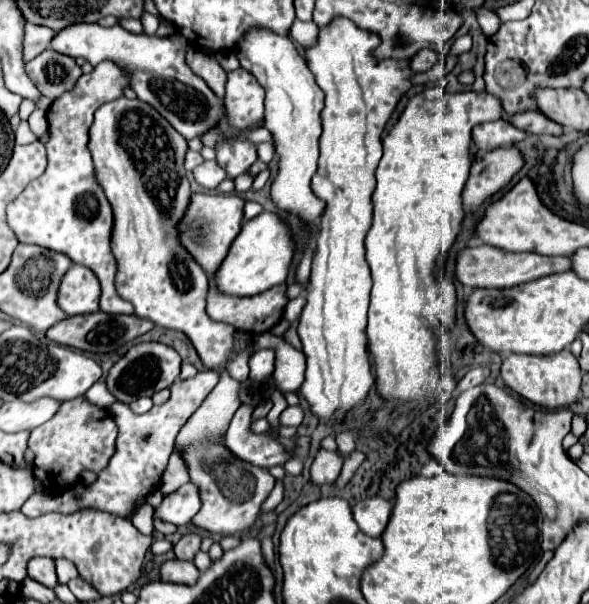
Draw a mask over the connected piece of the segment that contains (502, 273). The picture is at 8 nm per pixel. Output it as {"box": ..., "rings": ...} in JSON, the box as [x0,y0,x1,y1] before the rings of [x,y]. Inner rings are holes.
{"box":[456,245,572,289],"rings":[[[492,245],[466,247],[456,261],[456,277],[468,287],[482,287],[482,289],[514,287],[520,283],[528,283],[552,273],[570,271],[570,269],[572,269],[572,261],[568,257],[544,257],[538,253],[508,253]]]}

